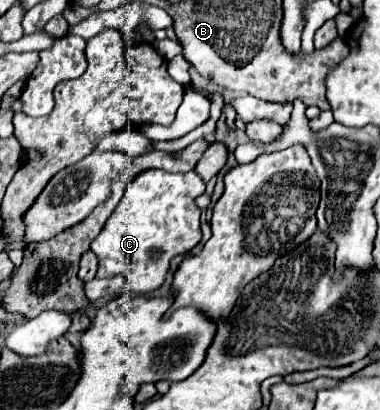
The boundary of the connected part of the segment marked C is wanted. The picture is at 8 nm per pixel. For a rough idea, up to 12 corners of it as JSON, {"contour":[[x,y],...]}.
{"contour":[[142,171],[90,245],[150,293],[200,241],[196,171]]}

